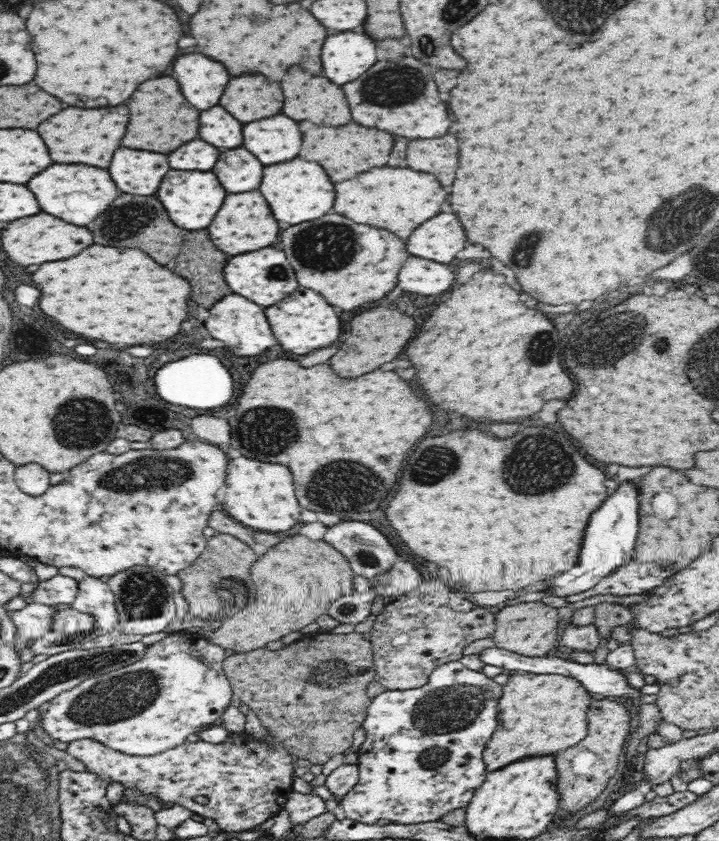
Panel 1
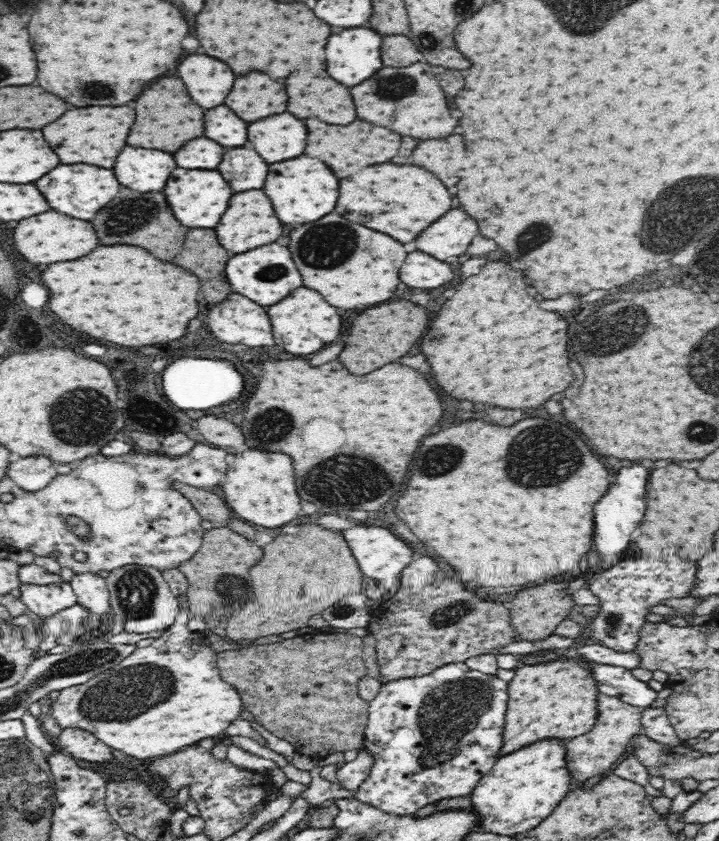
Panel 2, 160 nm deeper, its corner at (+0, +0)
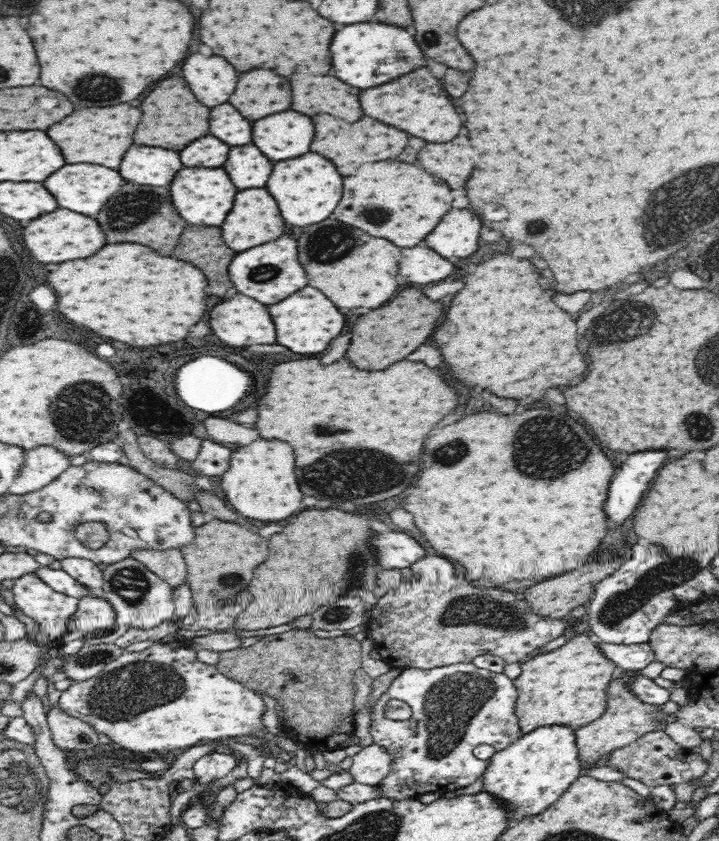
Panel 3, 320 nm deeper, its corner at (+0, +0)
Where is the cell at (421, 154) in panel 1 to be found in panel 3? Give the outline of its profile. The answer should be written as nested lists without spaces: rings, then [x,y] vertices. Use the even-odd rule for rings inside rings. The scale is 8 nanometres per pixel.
[[[468,135],[456,136],[446,144],[428,142],[426,148],[418,152],[418,160],[422,162],[424,170],[446,180],[454,190],[466,187],[468,172],[472,172],[472,164],[475,164],[476,158],[476,148],[472,148],[472,140],[468,140]]]

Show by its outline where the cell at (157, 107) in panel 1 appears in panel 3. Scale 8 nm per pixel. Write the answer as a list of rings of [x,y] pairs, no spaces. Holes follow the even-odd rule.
[[[168,78],[154,86],[142,100],[142,120],[134,132],[134,144],[156,144],[160,148],[172,148],[180,152],[192,140],[208,134],[208,108],[204,108],[196,96],[192,96],[184,78]]]

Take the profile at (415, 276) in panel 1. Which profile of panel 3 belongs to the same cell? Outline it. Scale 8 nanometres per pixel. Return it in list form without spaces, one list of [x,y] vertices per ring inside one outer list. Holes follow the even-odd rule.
[[[414,246],[404,250],[404,256],[400,260],[400,274],[412,284],[440,282],[452,272],[454,266],[442,256],[436,256],[436,252],[426,246]]]

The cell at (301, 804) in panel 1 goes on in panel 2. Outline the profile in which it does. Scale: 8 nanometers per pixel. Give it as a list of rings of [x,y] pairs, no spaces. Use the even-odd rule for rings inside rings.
[[[316,765],[312,770],[309,770],[312,780],[310,780],[309,788],[302,792],[302,800],[306,801],[308,807],[320,807],[324,800],[339,799],[340,797],[352,797],[354,790],[346,790],[336,782],[324,780],[320,776],[322,767]]]

